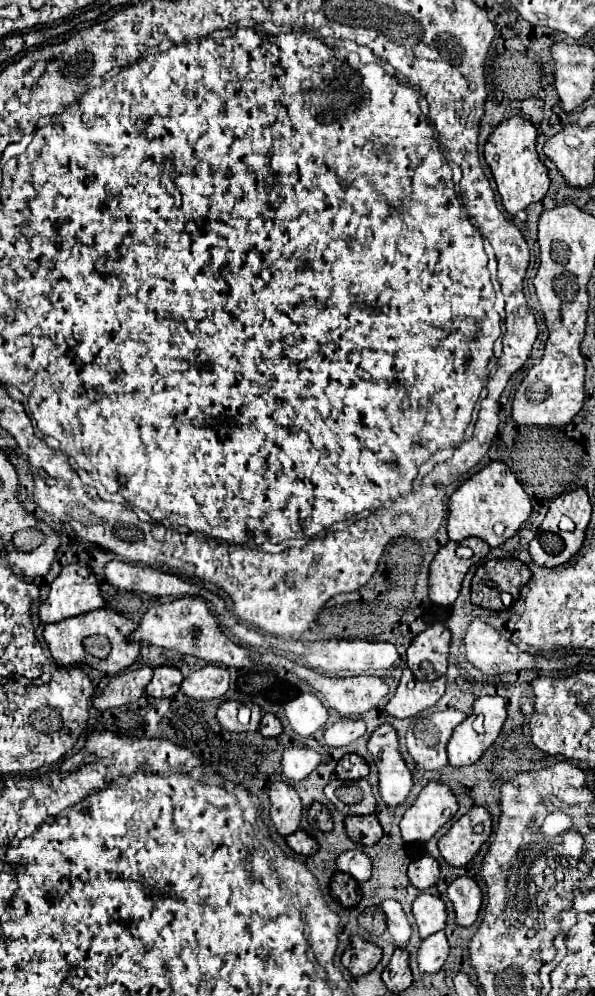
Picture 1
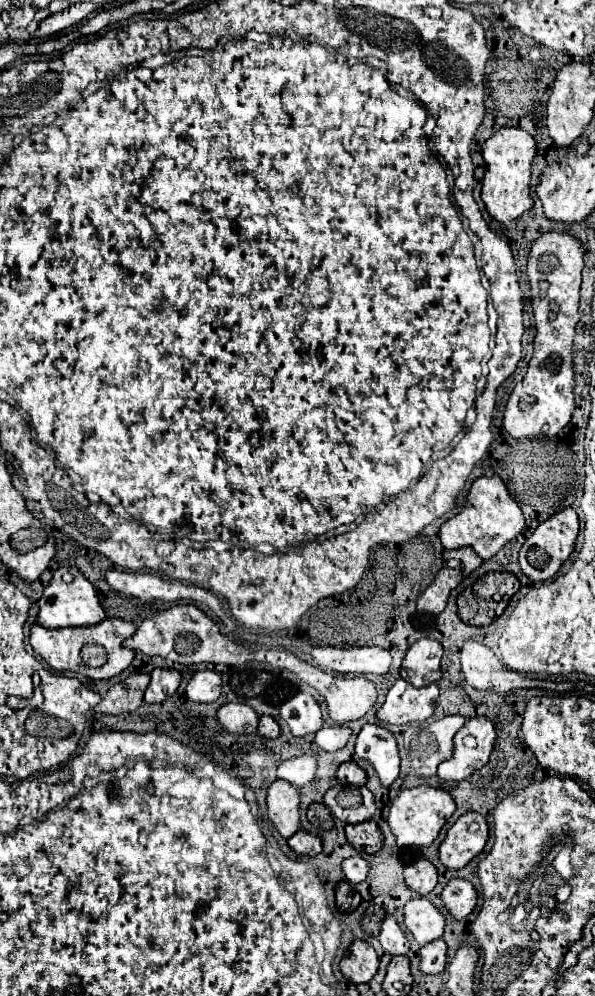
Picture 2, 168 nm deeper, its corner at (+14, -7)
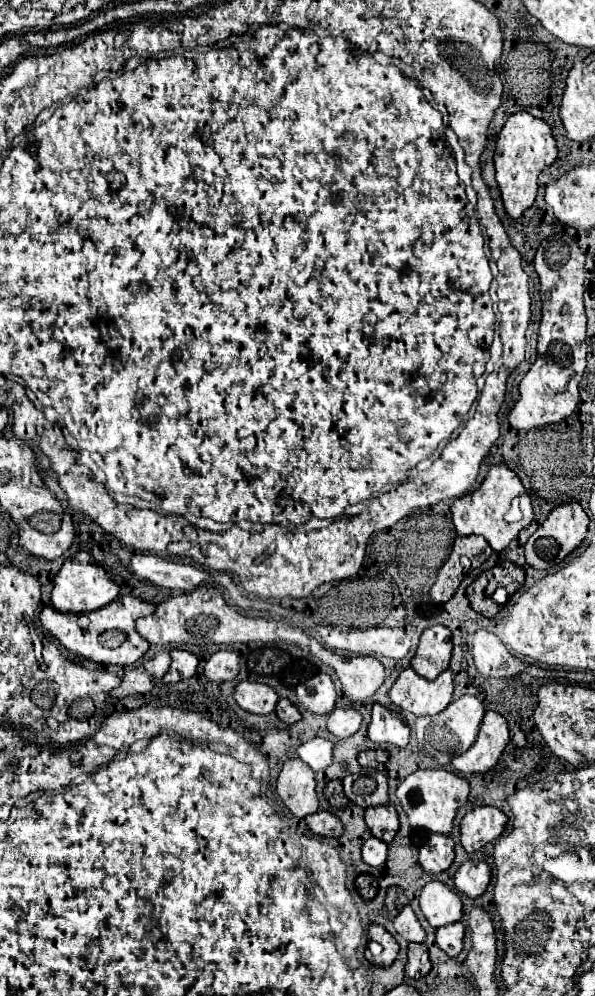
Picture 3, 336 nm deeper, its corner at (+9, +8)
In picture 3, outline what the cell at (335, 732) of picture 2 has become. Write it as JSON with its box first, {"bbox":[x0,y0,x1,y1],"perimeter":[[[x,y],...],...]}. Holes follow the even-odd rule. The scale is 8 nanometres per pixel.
{"bbox":[327,707,361,739],"perimeter":[[[343,707],[343,709],[333,709],[329,713],[329,719],[327,719],[327,729],[339,737],[339,739],[345,739],[345,737],[351,737],[359,727],[361,727],[361,713],[353,707]]]}

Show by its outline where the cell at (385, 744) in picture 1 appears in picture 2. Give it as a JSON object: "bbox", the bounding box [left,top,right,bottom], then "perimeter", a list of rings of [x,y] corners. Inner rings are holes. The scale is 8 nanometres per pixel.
{"bbox":[356,724,400,788],"perimeter":[[[366,724],[356,738],[356,754],[372,764],[384,788],[394,784],[398,778],[400,756],[392,732],[382,726]]]}

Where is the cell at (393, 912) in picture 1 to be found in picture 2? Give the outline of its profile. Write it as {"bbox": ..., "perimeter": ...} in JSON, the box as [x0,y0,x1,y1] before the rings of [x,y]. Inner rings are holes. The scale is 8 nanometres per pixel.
{"bbox":[378,916,410,954],"perimeter":[[[386,916],[382,922],[382,930],[378,936],[382,948],[390,954],[406,954],[410,948],[410,942],[406,940],[404,932],[400,930],[398,922],[392,916]]]}

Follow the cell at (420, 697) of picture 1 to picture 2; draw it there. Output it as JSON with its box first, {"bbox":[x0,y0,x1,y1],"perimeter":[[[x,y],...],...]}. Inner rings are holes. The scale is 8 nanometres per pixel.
{"bbox":[378,680,438,724],"perimeter":[[[396,680],[388,690],[386,702],[378,710],[378,720],[384,724],[408,724],[422,722],[434,714],[438,698],[438,686],[428,684],[424,688],[414,688],[406,680]]]}

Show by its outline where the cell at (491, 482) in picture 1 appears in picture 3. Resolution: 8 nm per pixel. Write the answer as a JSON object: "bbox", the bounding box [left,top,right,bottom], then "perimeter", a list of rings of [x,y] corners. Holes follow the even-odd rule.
{"bbox":[451,465,533,553],"perimeter":[[[493,465],[479,489],[453,501],[451,513],[453,513],[455,531],[459,535],[483,535],[485,541],[491,545],[491,549],[497,553],[503,551],[519,535],[519,531],[525,529],[533,521],[531,499],[525,487],[521,485],[521,479],[507,465]],[[515,499],[518,499],[519,508],[512,505]],[[507,523],[515,523],[515,525],[507,525]]]}

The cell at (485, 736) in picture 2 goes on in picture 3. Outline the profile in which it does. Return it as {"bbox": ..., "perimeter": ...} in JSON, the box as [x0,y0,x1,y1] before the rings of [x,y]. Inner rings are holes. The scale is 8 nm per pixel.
{"bbox":[451,711,509,773],"perimeter":[[[487,711],[475,745],[461,757],[455,757],[451,765],[463,773],[487,773],[501,759],[507,743],[509,727],[505,717],[495,711]]]}

